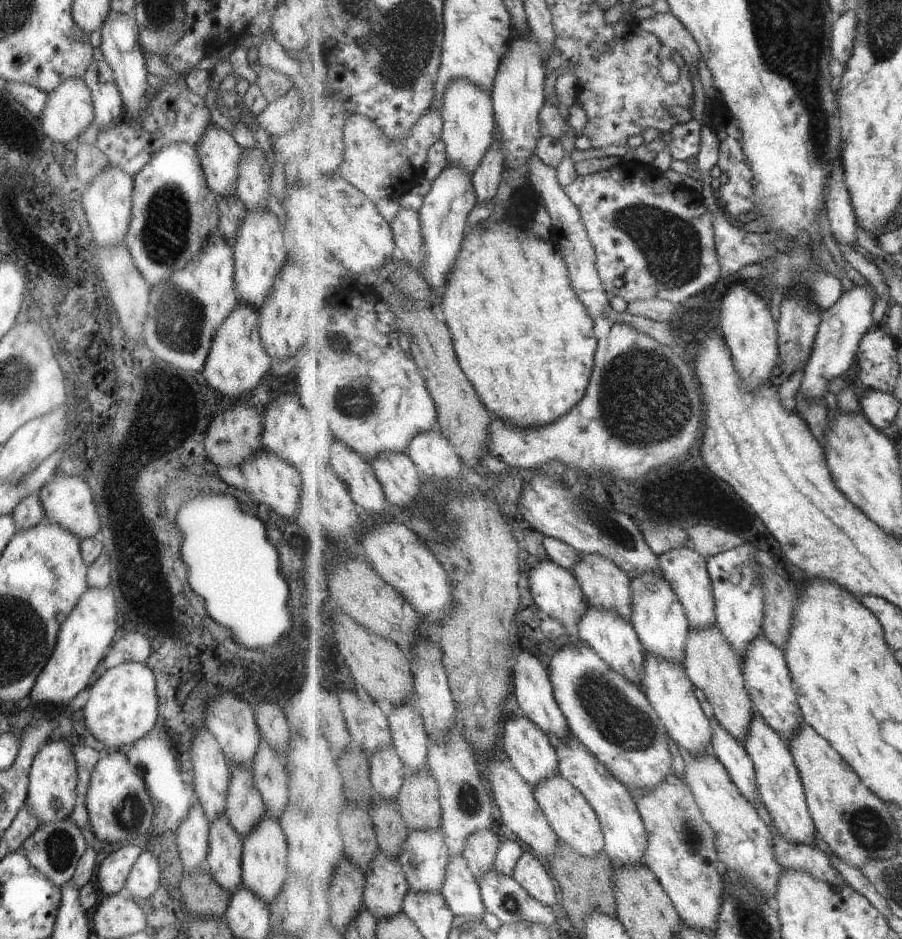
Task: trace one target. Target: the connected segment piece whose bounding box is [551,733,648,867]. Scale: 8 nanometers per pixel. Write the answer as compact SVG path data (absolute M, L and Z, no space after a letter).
M567 735L564 739L553 737L552 745L556 747L560 758L559 772L569 779L592 804L604 827L606 838L605 852L615 865L634 865L644 862L644 854L648 845L648 830L640 815L636 800L628 786L621 782L575 735Z

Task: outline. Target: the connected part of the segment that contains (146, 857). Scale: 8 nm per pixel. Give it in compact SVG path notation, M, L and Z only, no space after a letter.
M141 851L131 865L123 887L135 898L147 898L157 888L158 880L156 856L149 851Z

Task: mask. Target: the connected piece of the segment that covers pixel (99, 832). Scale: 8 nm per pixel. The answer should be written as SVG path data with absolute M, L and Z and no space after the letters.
M111 750L92 768L89 784L83 798L92 834L103 842L136 840L151 824L152 804L142 777L127 762L123 750Z

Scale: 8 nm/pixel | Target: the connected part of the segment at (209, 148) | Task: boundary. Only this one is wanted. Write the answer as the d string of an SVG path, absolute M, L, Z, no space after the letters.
M207 123L194 147L209 190L221 198L233 195L236 164L242 151L233 135L213 123Z

